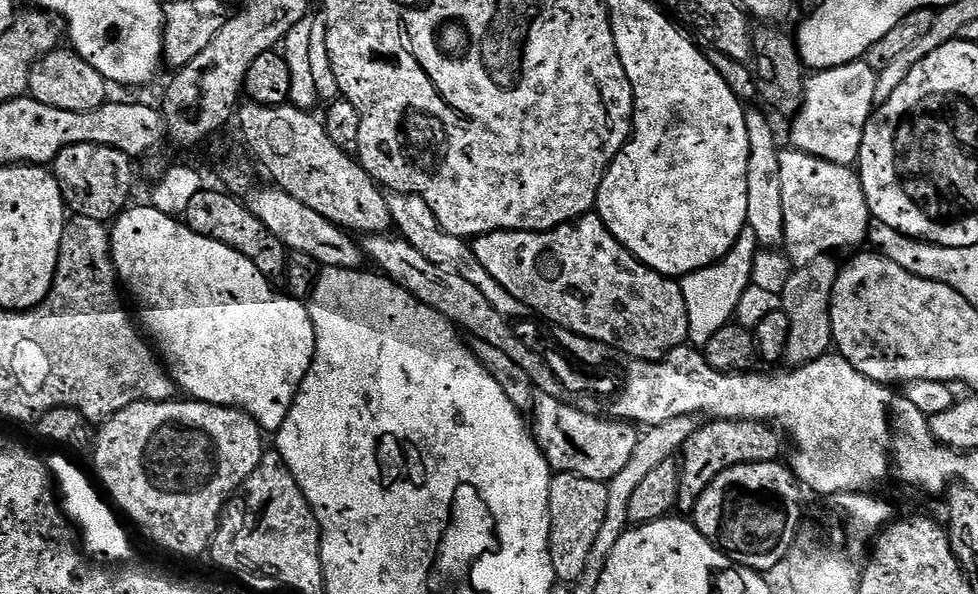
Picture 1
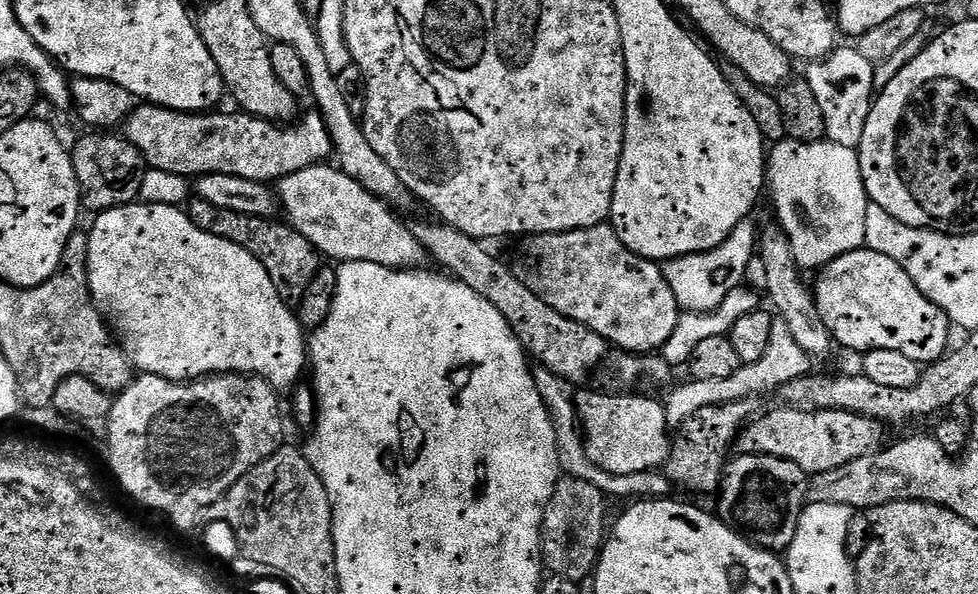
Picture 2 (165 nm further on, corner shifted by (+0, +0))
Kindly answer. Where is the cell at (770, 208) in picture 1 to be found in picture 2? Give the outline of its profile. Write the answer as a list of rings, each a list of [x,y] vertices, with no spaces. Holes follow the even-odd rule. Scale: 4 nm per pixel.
[[[771,222],[759,229],[758,232],[758,255],[767,273],[767,283],[764,292],[772,299],[771,307],[775,315],[790,326],[790,334],[798,341],[798,346],[806,350],[806,354],[813,358],[819,358],[834,348],[834,341],[828,332],[826,322],[822,322],[822,314],[818,314],[816,297],[813,289],[804,285],[802,269],[794,258],[794,250],[790,250],[790,238],[786,235],[779,223]]]

